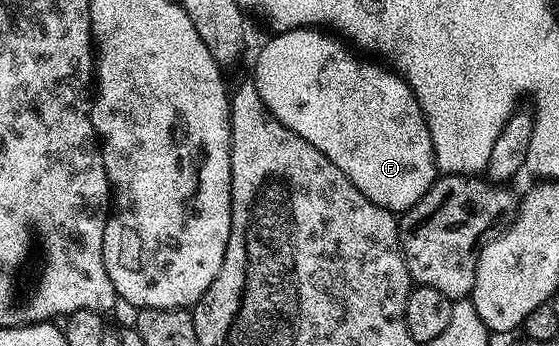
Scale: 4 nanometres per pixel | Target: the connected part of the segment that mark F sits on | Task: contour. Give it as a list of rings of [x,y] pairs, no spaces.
[[[307,27],[275,34],[259,51],[252,74],[256,91],[260,91],[260,99],[264,99],[271,115],[284,123],[284,127],[296,131],[300,139],[308,139],[320,155],[328,155],[328,159],[332,159],[332,163],[336,163],[336,167],[340,167],[340,171],[344,171],[344,175],[348,175],[372,203],[395,215],[411,209],[434,184],[436,166],[432,135],[409,83],[393,68],[357,57],[353,53],[355,50],[333,32]]]

